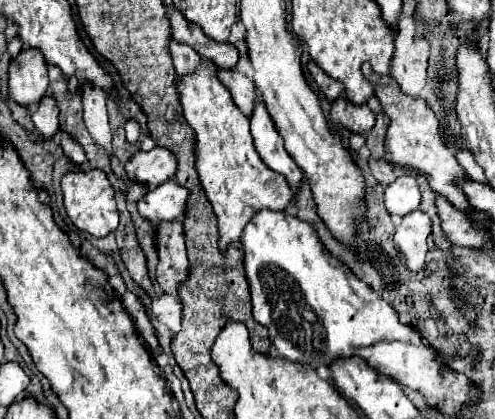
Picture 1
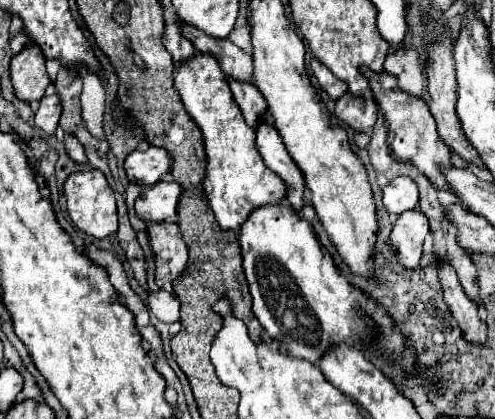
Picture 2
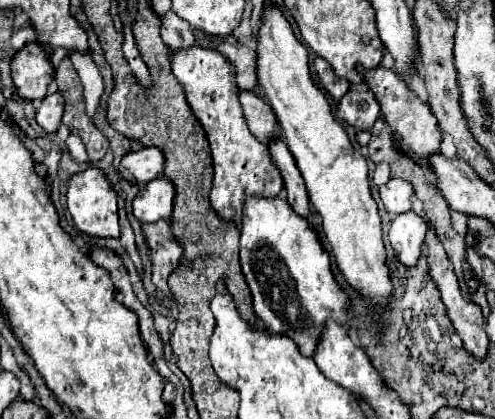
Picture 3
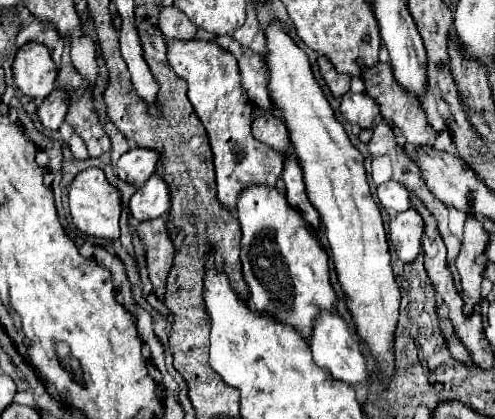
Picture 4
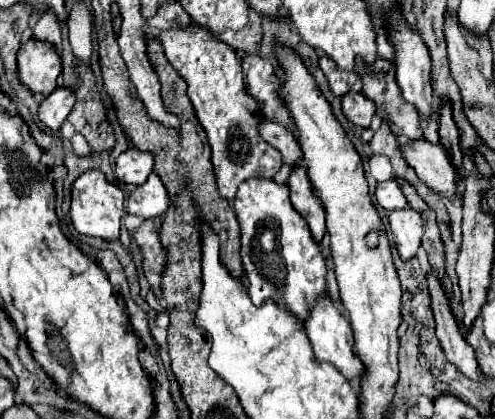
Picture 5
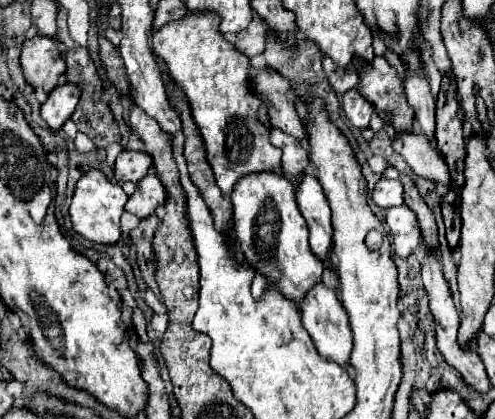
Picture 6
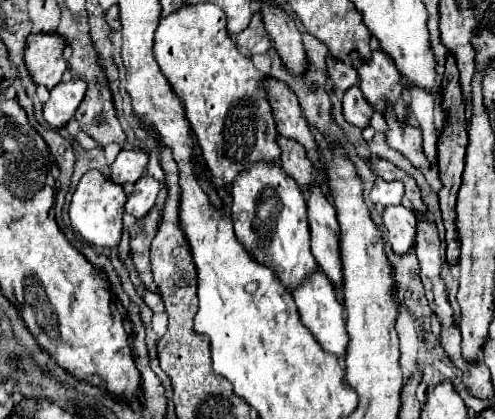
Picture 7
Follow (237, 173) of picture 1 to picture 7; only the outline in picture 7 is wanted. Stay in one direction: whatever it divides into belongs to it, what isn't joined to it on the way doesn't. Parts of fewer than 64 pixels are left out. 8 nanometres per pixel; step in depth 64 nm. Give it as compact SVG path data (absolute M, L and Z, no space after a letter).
M186 4L182 10L162 18L154 36L154 58L184 102L186 118L218 188L228 188L240 172L256 162L278 164L278 130L260 82L266 74L258 72L250 56L238 52L228 38L226 16L218 6Z

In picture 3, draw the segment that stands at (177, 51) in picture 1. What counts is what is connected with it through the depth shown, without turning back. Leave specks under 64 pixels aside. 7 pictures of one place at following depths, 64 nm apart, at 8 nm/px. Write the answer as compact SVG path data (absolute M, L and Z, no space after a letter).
M166 12L162 16L162 40L164 44L170 48L170 52L176 52L176 50L186 50L190 46L196 44L194 40L194 28L182 20L176 12Z

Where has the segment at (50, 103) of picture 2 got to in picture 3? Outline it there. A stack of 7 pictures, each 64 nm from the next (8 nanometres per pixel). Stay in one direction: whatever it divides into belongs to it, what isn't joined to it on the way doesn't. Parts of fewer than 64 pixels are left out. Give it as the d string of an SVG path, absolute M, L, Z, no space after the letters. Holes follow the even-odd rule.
M30 42L16 52L10 68L20 98L32 102L46 96L46 88L52 80L52 66L48 62L48 54L38 42ZM60 92L48 94L40 108L36 110L36 122L46 130L46 132L56 132L60 126L60 118L64 112L64 98Z

